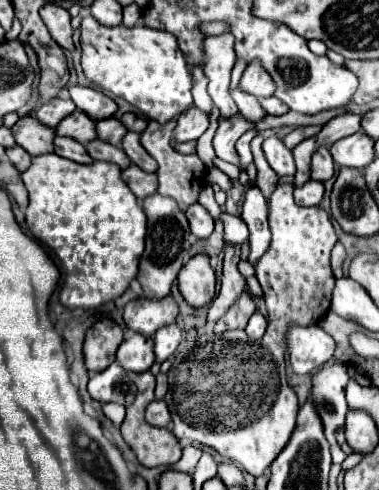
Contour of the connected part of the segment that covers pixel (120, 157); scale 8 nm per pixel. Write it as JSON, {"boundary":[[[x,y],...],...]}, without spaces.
{"boundary":[[[95,138],[93,142],[89,142],[89,144],[85,146],[85,150],[87,150],[87,154],[89,154],[93,160],[113,162],[113,164],[117,164],[121,170],[125,170],[125,168],[131,164],[129,158],[127,158],[127,154],[125,154],[121,148],[109,144],[109,142],[103,142],[103,140],[99,140],[99,138]]]}

